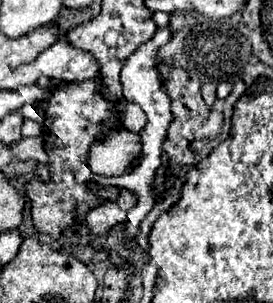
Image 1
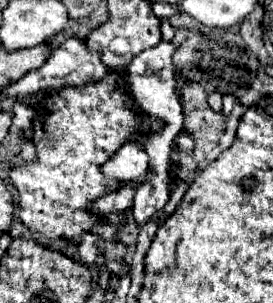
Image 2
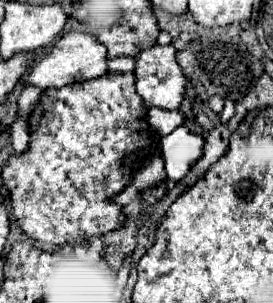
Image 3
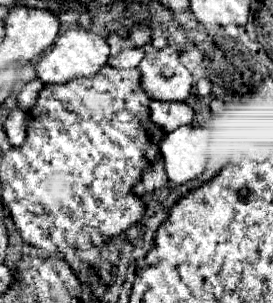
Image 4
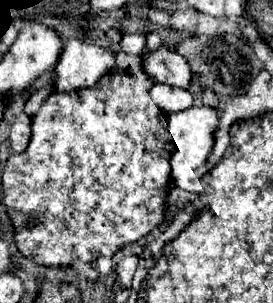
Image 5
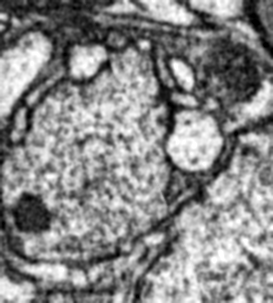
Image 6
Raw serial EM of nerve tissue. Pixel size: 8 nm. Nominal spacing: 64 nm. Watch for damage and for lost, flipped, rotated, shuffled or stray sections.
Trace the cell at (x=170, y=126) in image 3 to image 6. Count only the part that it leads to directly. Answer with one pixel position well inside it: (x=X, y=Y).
(x=179, y=100)

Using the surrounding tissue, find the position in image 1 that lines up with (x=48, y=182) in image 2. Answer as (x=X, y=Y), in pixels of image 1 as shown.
(x=54, y=190)

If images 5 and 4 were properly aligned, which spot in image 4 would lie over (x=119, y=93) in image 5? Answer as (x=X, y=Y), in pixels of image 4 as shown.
(x=113, y=82)

